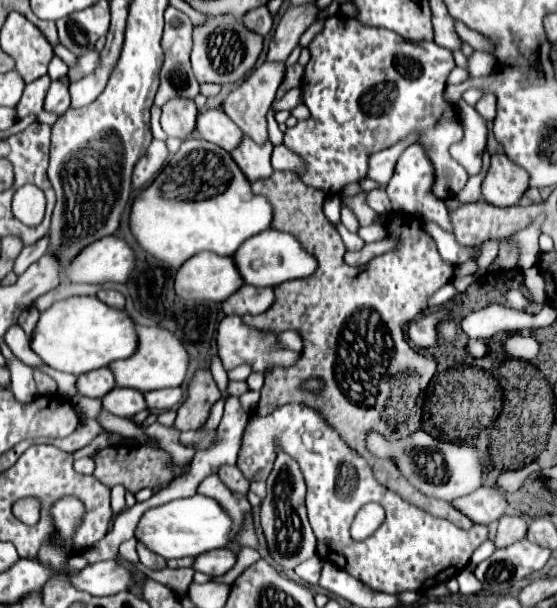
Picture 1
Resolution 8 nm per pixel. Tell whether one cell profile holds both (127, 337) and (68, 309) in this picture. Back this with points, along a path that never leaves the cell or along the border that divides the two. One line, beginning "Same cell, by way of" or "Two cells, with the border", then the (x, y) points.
Same cell, by way of (96, 330)

